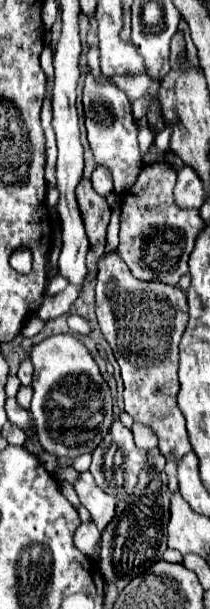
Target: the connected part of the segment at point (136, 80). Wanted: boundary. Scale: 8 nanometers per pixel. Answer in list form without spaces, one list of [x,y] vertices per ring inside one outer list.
[[[138,74],[138,76],[114,76],[112,78],[114,84],[120,84],[120,88],[126,90],[130,100],[136,100],[144,94],[158,94],[158,84],[152,84],[152,80],[148,80],[146,74]]]

